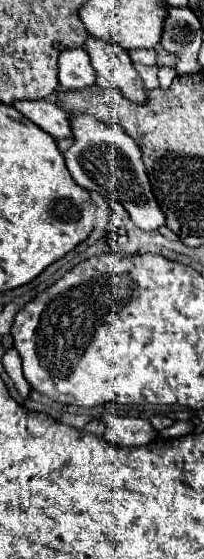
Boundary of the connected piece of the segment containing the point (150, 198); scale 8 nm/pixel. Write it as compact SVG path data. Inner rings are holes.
M70 113L68 121L74 133L74 143L64 153L64 159L74 181L88 191L100 193L104 199L122 203L124 209L132 205L132 213L128 211L128 215L138 229L156 231L164 227L164 213L152 193L148 171L142 161L142 151L136 141L122 129L122 125L104 123L88 113ZM116 145L122 145L122 153L118 153Z

